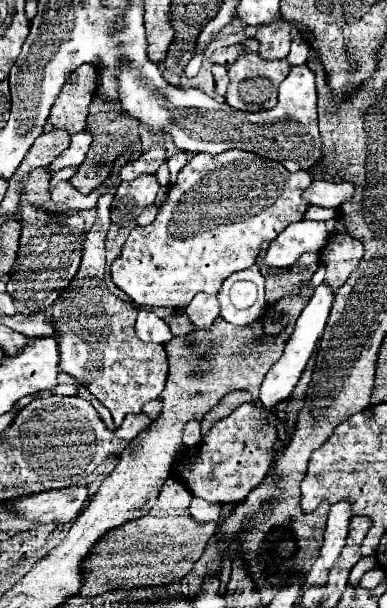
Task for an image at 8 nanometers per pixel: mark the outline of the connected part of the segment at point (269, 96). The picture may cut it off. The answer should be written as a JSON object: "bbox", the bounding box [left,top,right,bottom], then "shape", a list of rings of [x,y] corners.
{"bbox":[225,52,291,112],"shape":[[[243,52],[229,68],[231,82],[225,94],[225,102],[235,110],[245,110],[245,112],[269,110],[277,104],[277,88],[281,80],[287,78],[289,70],[291,70],[291,64],[285,58],[283,60],[263,60],[257,52]]]}

